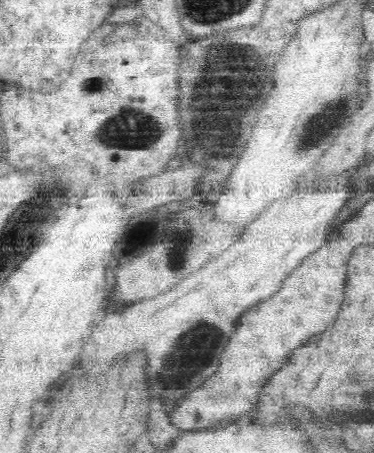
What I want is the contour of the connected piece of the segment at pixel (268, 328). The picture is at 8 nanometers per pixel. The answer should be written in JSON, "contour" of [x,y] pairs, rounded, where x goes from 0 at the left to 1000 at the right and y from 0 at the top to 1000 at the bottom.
{"contour":[[[872,550],[829,563],[754,620],[754,634],[733,656],[647,695],[610,748],[583,819],[529,863],[497,872],[487,890],[433,894],[430,916],[495,954],[578,943],[583,934],[631,925],[642,912],[679,903],[674,894],[684,890],[706,841],[749,819],[791,770],[893,722],[914,669],[914,616],[925,616],[925,585],[882,581]]]}

